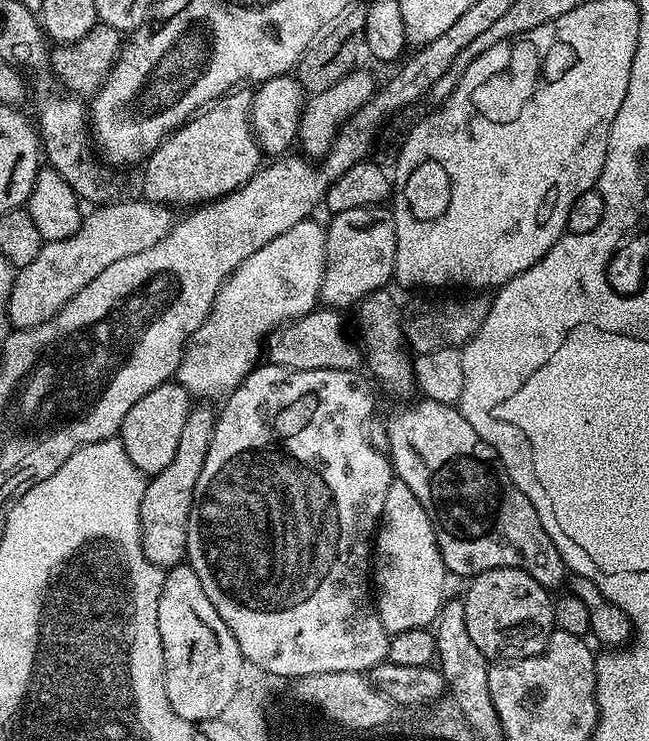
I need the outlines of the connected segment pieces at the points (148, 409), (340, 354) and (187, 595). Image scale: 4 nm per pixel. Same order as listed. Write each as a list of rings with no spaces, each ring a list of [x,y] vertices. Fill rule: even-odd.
[[[179,382],[154,386],[150,394],[142,394],[142,398],[134,402],[130,414],[126,414],[122,422],[118,438],[130,457],[130,462],[134,462],[134,466],[138,466],[138,470],[143,472],[145,477],[157,476],[162,470],[166,470],[166,466],[170,466],[170,461],[178,450],[182,426],[186,426],[189,411],[189,394]]]
[[[320,306],[307,312],[305,316],[281,324],[279,328],[268,333],[267,363],[294,370],[357,371],[362,364],[362,349],[350,332],[348,337],[348,332],[344,329],[344,320],[340,316],[343,315],[337,309]]]
[[[187,562],[177,564],[164,573],[162,598],[158,598],[158,634],[162,638],[166,698],[170,698],[174,714],[193,722],[219,720],[222,710],[229,705],[238,688],[238,674],[245,659],[238,650],[238,642],[234,642],[234,634],[230,634],[226,622],[222,622],[222,614],[214,610],[214,602],[206,598],[206,590],[202,590],[198,574],[194,574],[192,565]]]

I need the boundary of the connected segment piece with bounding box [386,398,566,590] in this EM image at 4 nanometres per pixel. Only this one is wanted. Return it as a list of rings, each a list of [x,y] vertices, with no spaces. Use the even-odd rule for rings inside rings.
[[[420,398],[409,408],[400,408],[386,420],[388,447],[395,479],[405,484],[407,495],[418,498],[432,520],[436,541],[444,556],[444,566],[449,573],[471,578],[495,568],[517,568],[526,570],[534,582],[543,588],[555,590],[564,580],[566,565],[554,546],[538,510],[530,506],[530,498],[512,484],[510,474],[497,457],[496,451],[480,439],[466,422],[456,404],[443,404],[437,400]]]

